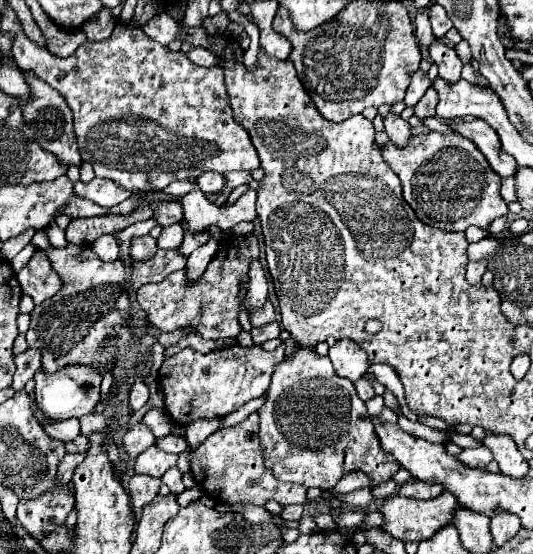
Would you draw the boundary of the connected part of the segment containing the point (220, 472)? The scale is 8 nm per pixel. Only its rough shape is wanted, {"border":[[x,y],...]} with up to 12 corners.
{"border":[[258,413],[188,453],[200,489],[224,505],[304,503],[262,463]]}

